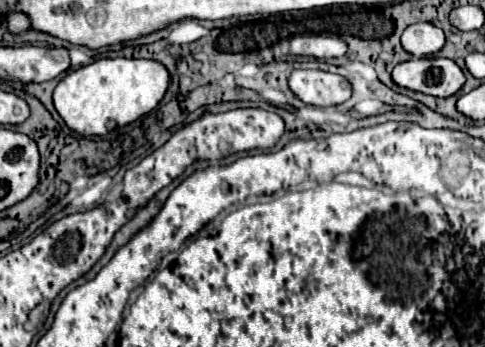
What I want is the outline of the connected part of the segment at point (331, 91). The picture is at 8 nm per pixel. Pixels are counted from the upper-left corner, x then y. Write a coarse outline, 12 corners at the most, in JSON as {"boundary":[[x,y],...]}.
{"boundary":[[296,69],[290,89],[308,105],[330,107],[350,99],[342,75]]}

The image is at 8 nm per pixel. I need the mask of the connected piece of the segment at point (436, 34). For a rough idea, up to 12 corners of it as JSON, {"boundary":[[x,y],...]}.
{"boundary":[[414,23],[402,33],[402,47],[416,57],[444,47],[442,29]]}

